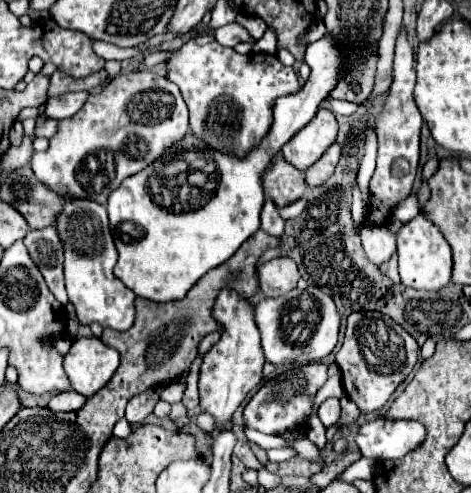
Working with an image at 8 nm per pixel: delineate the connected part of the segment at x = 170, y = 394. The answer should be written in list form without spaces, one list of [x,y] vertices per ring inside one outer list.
[[[172,382],[167,389],[163,389],[160,399],[170,404],[180,402],[182,400],[183,391],[185,391],[185,388],[185,382]]]

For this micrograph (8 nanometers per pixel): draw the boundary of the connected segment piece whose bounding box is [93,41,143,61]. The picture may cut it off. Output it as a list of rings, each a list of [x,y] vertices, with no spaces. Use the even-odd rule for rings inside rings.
[[[93,41],[93,51],[99,57],[103,57],[103,59],[115,59],[115,61],[129,59],[129,55],[143,55],[139,51],[139,47],[135,47],[135,49],[121,49],[121,47],[115,47],[115,45],[105,43],[105,41]]]

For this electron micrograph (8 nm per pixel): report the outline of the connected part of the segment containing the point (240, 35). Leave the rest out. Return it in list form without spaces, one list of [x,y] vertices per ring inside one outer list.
[[[229,23],[229,25],[223,25],[223,27],[215,29],[213,37],[217,39],[217,43],[221,43],[225,47],[235,47],[239,41],[251,41],[251,43],[255,43],[247,35],[247,31],[241,25],[237,25],[237,23]]]

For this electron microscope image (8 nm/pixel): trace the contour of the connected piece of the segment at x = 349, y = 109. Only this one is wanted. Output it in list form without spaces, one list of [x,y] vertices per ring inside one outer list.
[[[328,97],[328,101],[331,101],[331,111],[335,113],[335,115],[353,115],[355,111],[357,111],[357,105],[353,105],[353,103],[348,101],[335,101],[335,99],[331,99]]]

